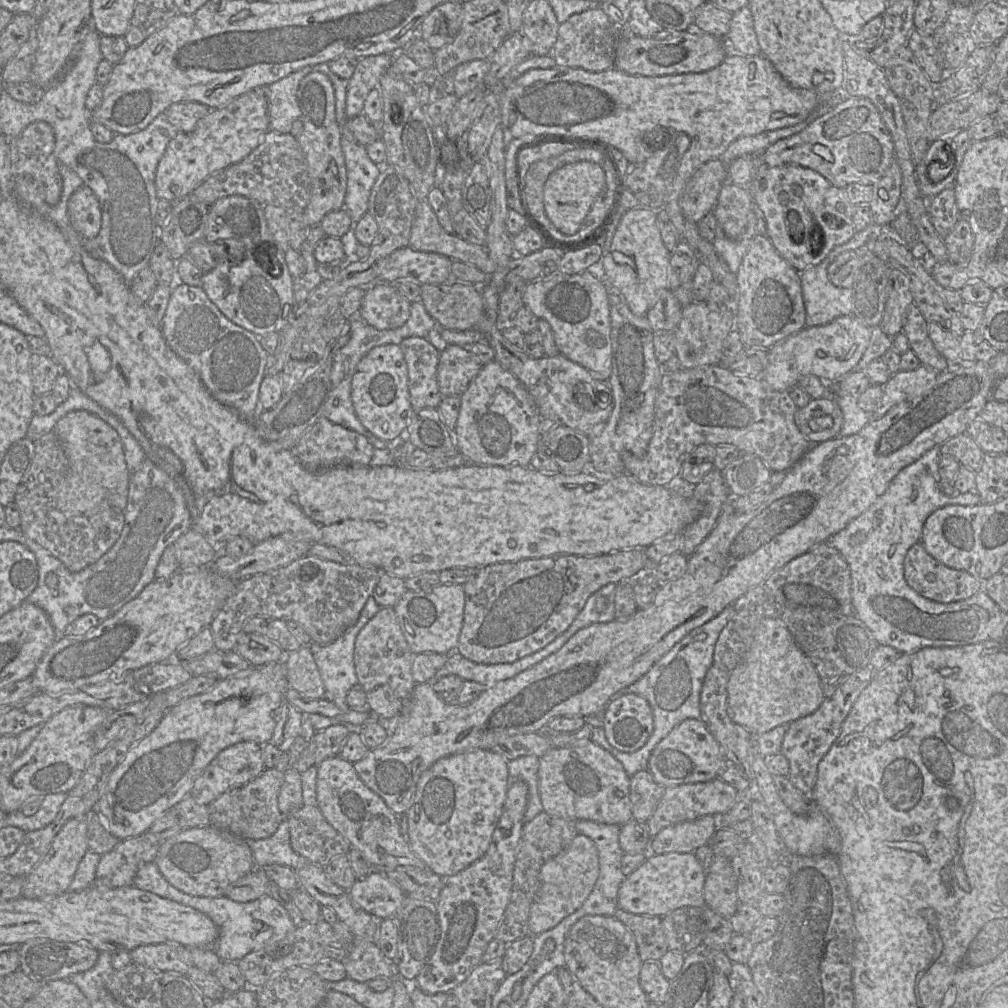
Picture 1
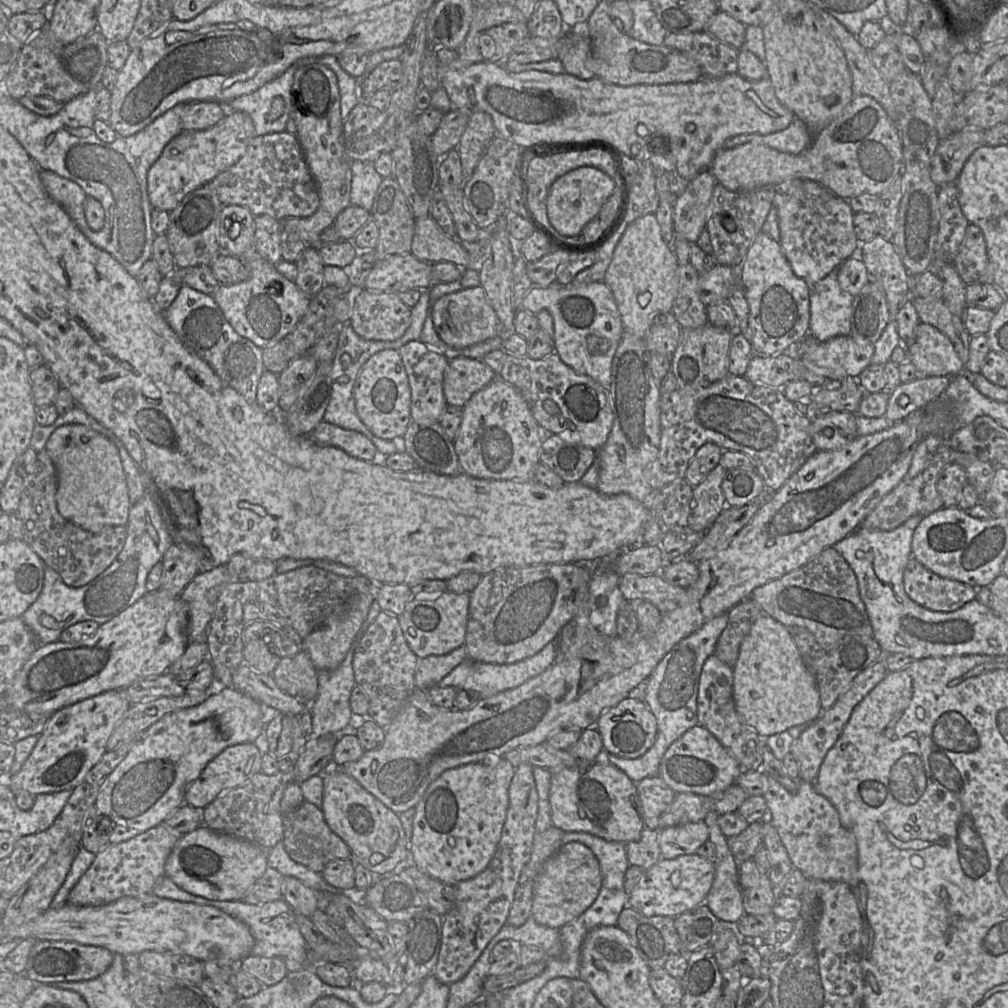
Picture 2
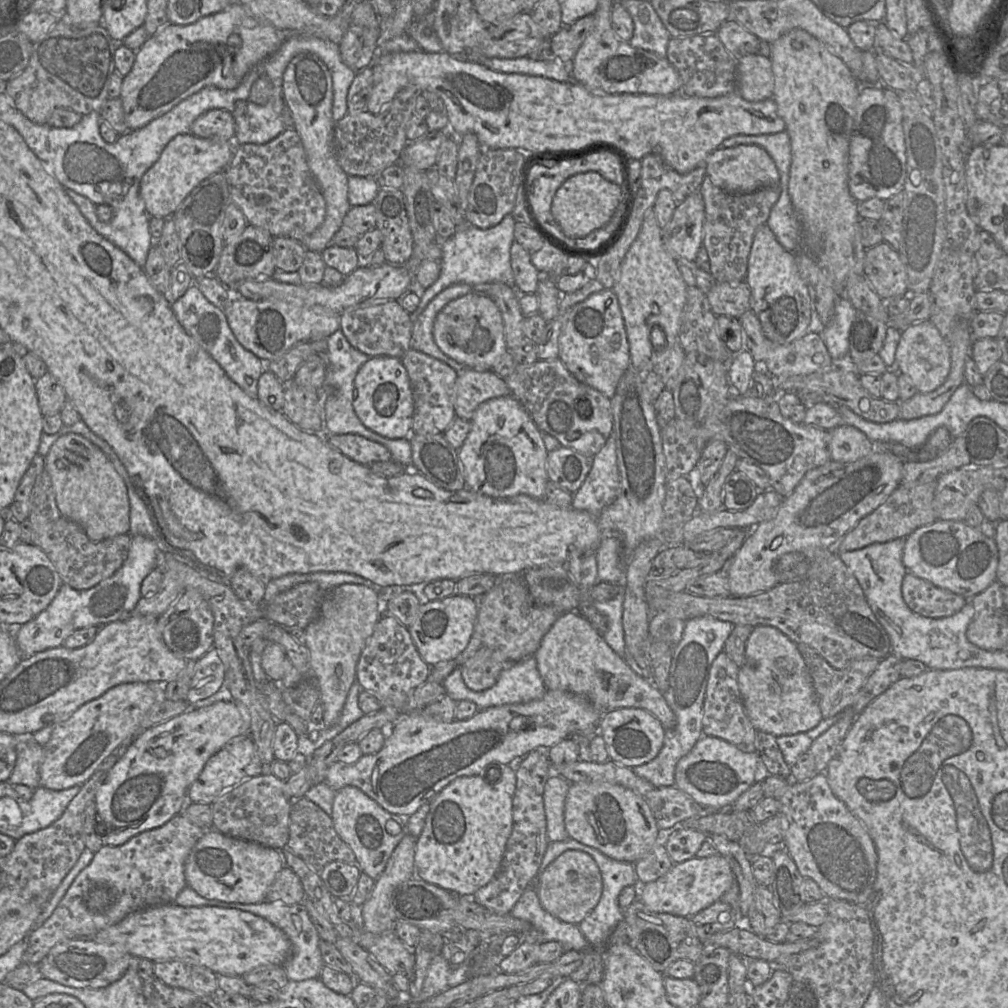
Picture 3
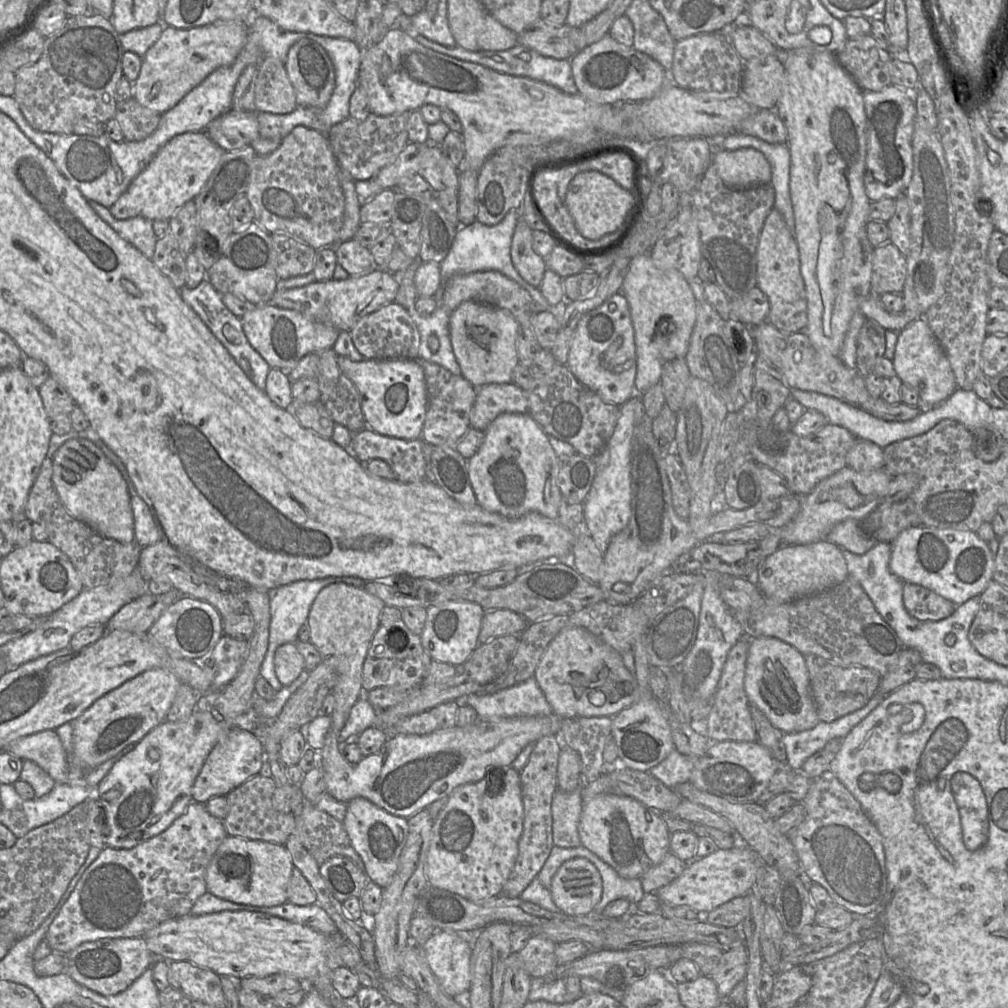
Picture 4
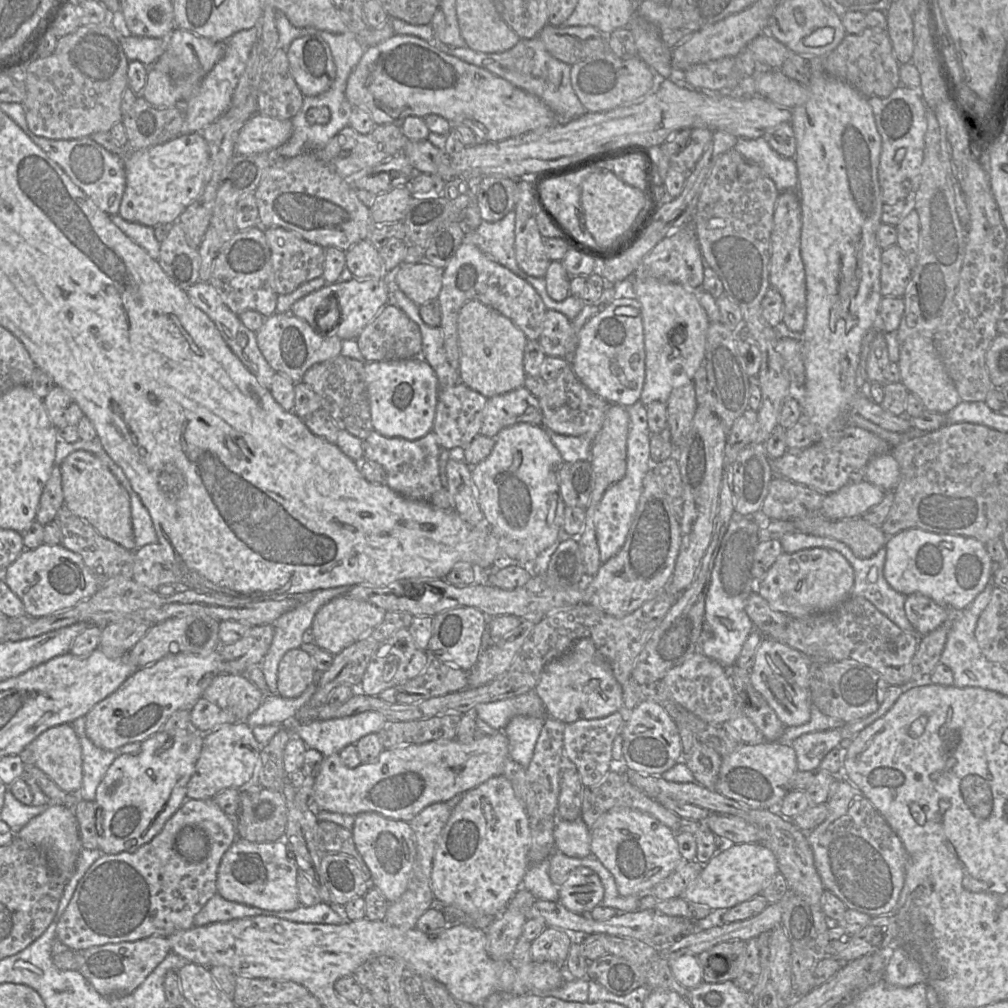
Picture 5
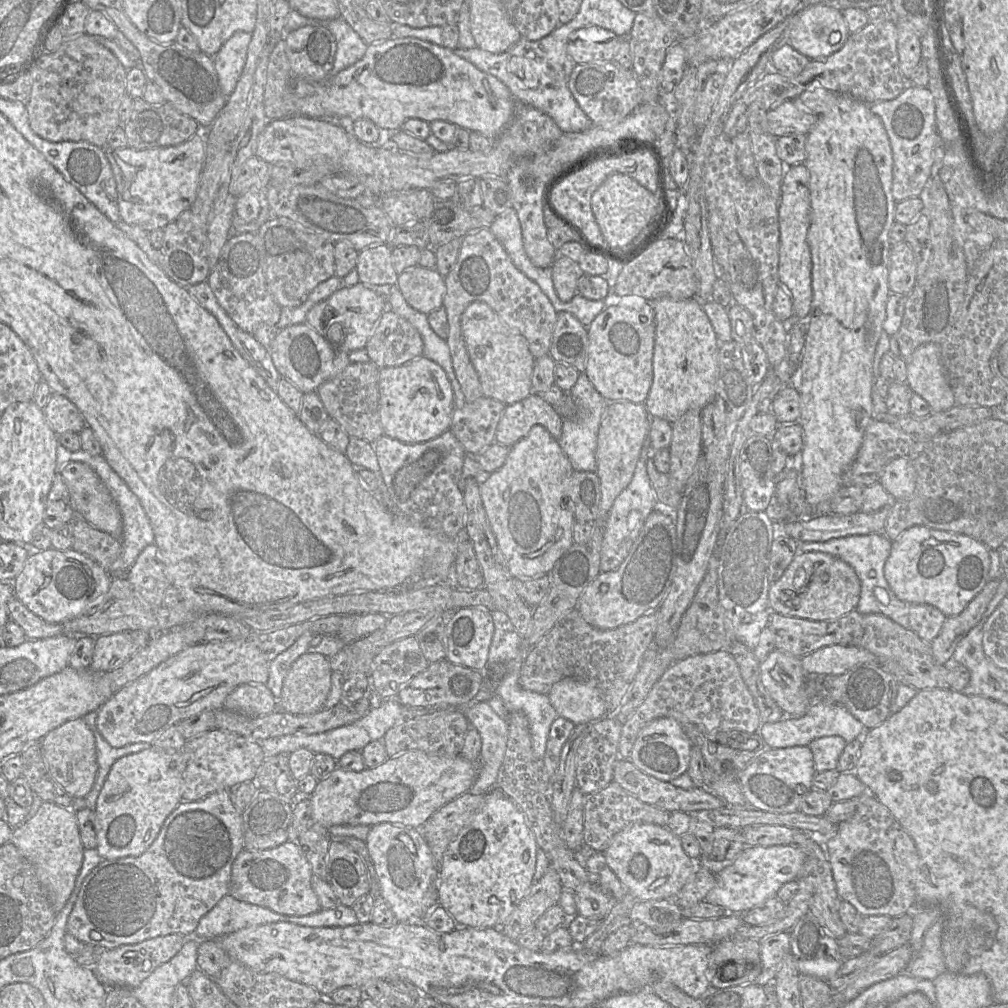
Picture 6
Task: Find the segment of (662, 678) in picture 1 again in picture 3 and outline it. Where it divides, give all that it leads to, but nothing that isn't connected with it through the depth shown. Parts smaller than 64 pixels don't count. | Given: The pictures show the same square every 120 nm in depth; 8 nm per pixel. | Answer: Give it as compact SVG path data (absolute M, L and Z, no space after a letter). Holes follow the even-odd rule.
M701 616L688 619L679 643L673 648L672 661L669 669L669 686L662 694L676 716L677 723L674 728L666 729L663 746L658 755L648 763L636 766L633 772L651 782L655 787L674 786L675 768L679 760L687 755L698 740L702 737L703 704L709 678L709 671L714 659L723 651L724 643L733 630L730 622L719 620L712 616Z

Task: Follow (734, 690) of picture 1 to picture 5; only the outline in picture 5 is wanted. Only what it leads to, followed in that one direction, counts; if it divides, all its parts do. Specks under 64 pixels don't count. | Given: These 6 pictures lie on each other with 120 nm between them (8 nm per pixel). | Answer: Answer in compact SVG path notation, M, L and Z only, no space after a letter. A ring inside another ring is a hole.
M764 637L756 650L750 670L751 683L785 727L803 725L810 720L813 704L809 684L809 660L812 659L800 651L769 637Z

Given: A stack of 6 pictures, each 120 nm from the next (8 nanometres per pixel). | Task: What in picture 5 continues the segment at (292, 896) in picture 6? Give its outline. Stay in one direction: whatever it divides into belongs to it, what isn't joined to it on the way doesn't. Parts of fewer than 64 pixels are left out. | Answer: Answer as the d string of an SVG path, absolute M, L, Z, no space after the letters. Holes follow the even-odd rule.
M237 838L223 855L217 874L217 892L223 898L269 911L292 911L301 906L298 898L299 868L285 840L254 843Z

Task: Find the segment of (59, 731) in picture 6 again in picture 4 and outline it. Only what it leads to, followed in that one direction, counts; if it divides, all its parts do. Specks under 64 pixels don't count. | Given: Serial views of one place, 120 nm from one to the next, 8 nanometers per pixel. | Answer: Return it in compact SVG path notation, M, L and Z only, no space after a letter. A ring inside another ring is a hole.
M44 730L17 738L5 750L22 760L31 760L45 770L56 783L71 783L66 751L55 730Z

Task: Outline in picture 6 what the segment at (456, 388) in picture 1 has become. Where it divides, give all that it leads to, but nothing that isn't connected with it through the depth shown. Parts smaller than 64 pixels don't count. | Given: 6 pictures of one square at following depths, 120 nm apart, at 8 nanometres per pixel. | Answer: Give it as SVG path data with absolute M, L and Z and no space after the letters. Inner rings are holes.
M531 393L523 400L506 405L496 428L495 442L513 446L527 436L534 425L542 425L557 441L562 434L563 418L556 408Z

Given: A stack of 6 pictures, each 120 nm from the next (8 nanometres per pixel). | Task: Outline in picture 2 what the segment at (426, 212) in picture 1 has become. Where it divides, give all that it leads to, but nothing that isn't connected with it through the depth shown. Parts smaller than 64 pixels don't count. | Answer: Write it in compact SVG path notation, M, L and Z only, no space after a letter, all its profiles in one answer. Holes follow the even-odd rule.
M431 215L416 219L411 253L428 263L446 261L462 269L470 266L470 255L463 244L447 236Z

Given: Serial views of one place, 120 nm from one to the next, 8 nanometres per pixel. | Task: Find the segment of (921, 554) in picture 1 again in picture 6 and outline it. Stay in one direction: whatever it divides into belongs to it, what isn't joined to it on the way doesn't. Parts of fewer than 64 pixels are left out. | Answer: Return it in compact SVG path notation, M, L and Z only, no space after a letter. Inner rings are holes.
M911 604L908 619L909 629L926 643L931 643L939 634L947 617L931 605Z

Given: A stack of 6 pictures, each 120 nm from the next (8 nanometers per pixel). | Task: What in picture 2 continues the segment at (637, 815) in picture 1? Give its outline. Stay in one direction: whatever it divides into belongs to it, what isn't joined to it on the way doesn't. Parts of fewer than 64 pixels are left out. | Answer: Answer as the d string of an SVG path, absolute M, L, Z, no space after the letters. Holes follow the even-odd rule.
M660 776L646 777L636 783L646 827L660 830L659 818L675 800L677 793Z

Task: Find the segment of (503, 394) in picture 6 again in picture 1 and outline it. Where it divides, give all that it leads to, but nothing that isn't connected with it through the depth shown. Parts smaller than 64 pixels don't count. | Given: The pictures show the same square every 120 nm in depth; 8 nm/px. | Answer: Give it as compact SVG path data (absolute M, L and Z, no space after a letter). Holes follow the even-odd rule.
M472 283L423 284L420 301L431 317L450 330L472 329L484 313L481 289Z

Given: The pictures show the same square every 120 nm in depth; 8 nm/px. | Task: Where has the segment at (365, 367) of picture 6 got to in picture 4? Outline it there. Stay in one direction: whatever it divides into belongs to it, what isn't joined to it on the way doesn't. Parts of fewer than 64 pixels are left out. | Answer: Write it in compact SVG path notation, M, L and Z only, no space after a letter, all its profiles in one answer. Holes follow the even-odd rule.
M332 348L311 352L302 357L295 368L285 373L292 382L301 378L316 380L319 384L320 401L335 424L340 424L352 433L356 433L366 427L365 417L361 408L360 394L354 383L340 370L337 357L337 353Z

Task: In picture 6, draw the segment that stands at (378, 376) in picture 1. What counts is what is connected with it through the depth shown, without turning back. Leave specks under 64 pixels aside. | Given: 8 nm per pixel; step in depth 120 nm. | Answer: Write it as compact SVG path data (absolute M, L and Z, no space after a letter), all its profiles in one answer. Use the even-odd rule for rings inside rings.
M420 356L406 364L380 368L379 414L384 435L403 443L422 443L450 429L455 397L441 366Z

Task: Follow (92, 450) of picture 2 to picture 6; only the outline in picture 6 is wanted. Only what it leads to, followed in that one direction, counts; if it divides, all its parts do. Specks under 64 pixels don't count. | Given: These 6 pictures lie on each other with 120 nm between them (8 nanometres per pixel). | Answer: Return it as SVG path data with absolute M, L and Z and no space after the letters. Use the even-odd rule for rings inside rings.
M70 462L61 469L61 474L66 483L75 514L81 516L96 529L120 540L123 531L121 512L96 472L83 462Z

